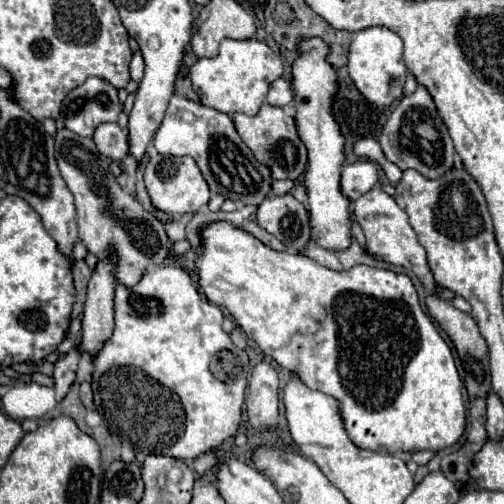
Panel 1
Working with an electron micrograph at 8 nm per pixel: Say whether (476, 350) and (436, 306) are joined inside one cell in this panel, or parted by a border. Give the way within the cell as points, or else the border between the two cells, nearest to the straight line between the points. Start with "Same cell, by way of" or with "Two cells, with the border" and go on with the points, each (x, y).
Same cell, by way of (456, 328)

